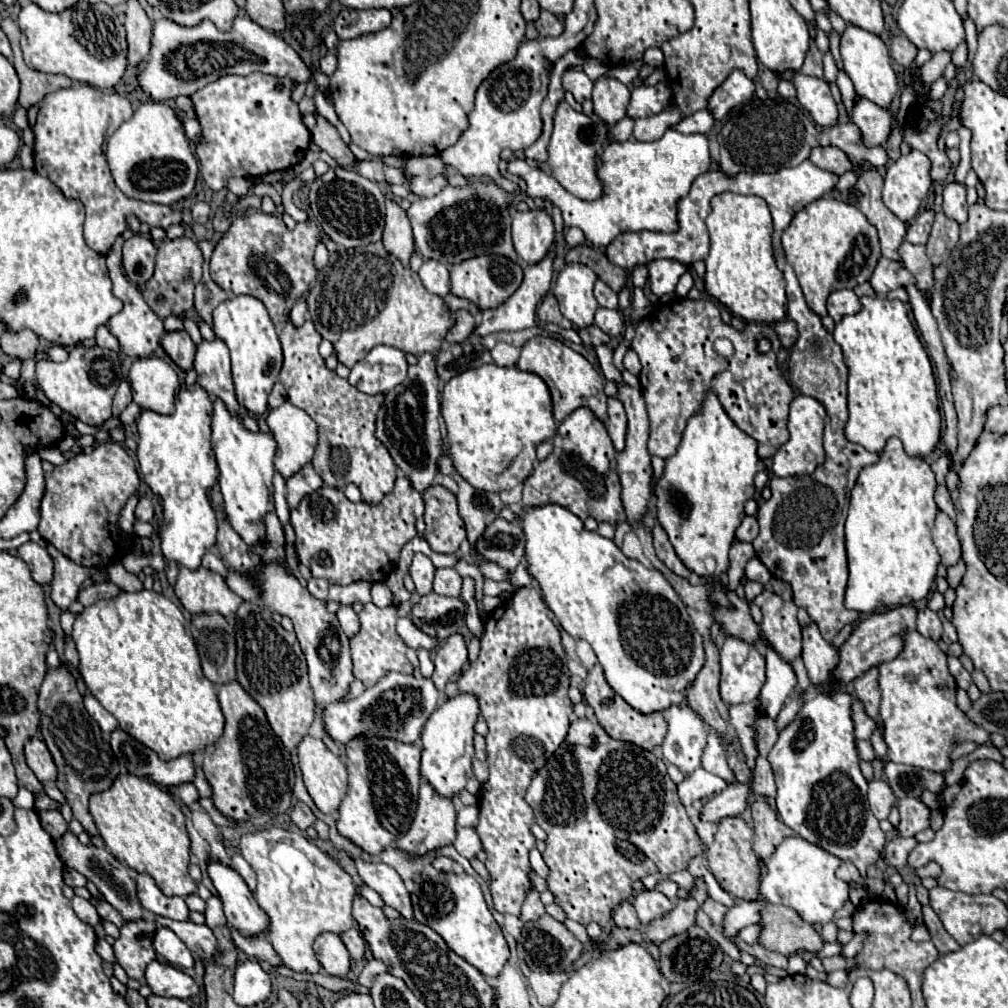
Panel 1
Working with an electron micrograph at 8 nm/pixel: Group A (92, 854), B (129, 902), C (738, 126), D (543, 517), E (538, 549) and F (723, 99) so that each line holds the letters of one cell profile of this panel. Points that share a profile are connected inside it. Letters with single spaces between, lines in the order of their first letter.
A B
C
D E
F

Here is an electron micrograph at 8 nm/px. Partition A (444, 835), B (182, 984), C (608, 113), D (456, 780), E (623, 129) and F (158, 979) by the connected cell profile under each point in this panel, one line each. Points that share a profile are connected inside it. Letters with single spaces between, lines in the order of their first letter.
A
B F
C
D
E

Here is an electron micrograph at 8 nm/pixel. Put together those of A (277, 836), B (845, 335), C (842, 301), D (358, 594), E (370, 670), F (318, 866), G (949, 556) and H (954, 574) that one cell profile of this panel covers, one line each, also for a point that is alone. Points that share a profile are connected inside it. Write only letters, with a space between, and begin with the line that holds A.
A F
B
C
D
E
G
H

